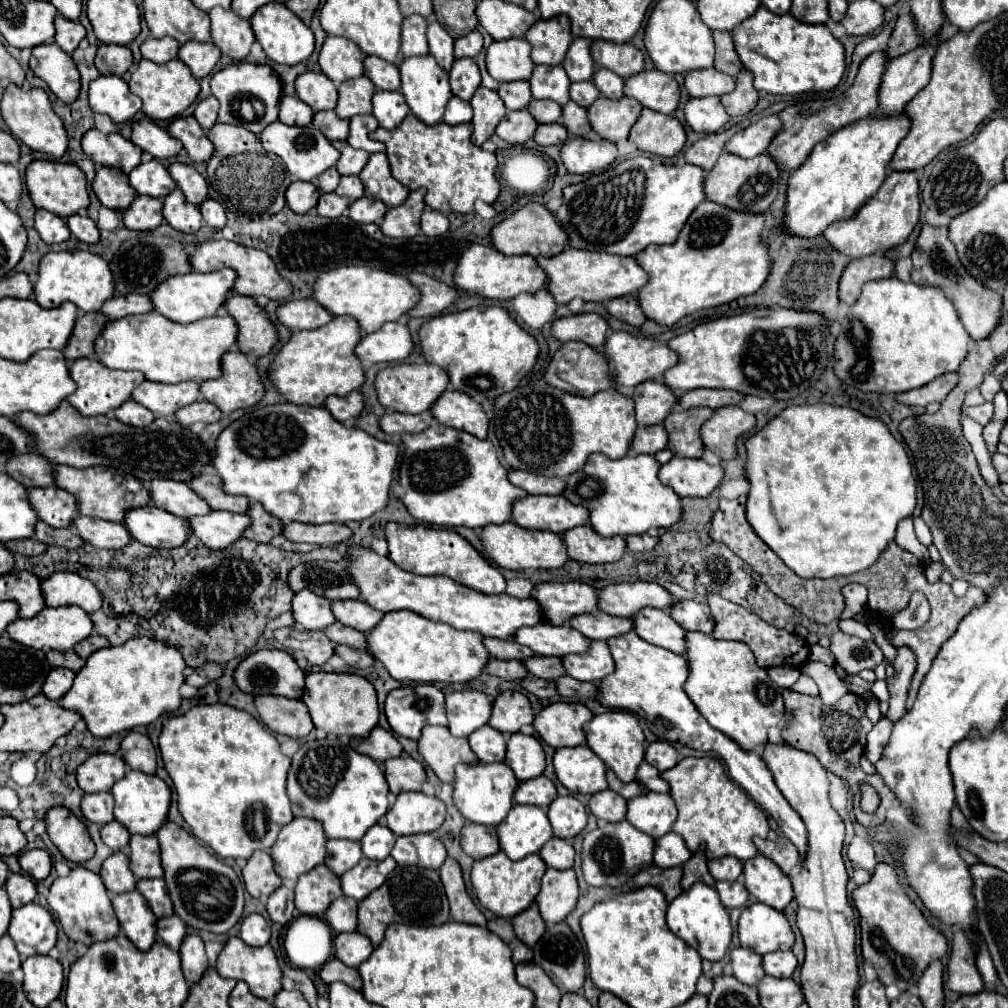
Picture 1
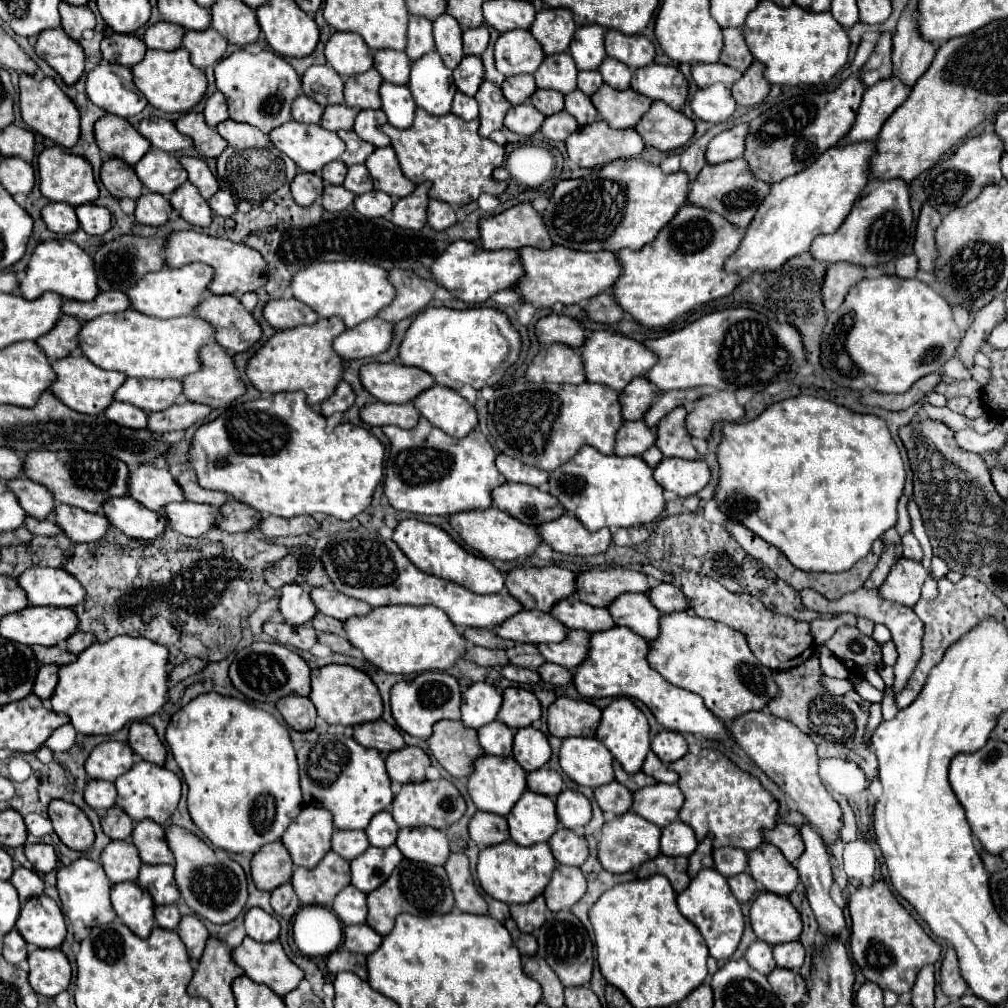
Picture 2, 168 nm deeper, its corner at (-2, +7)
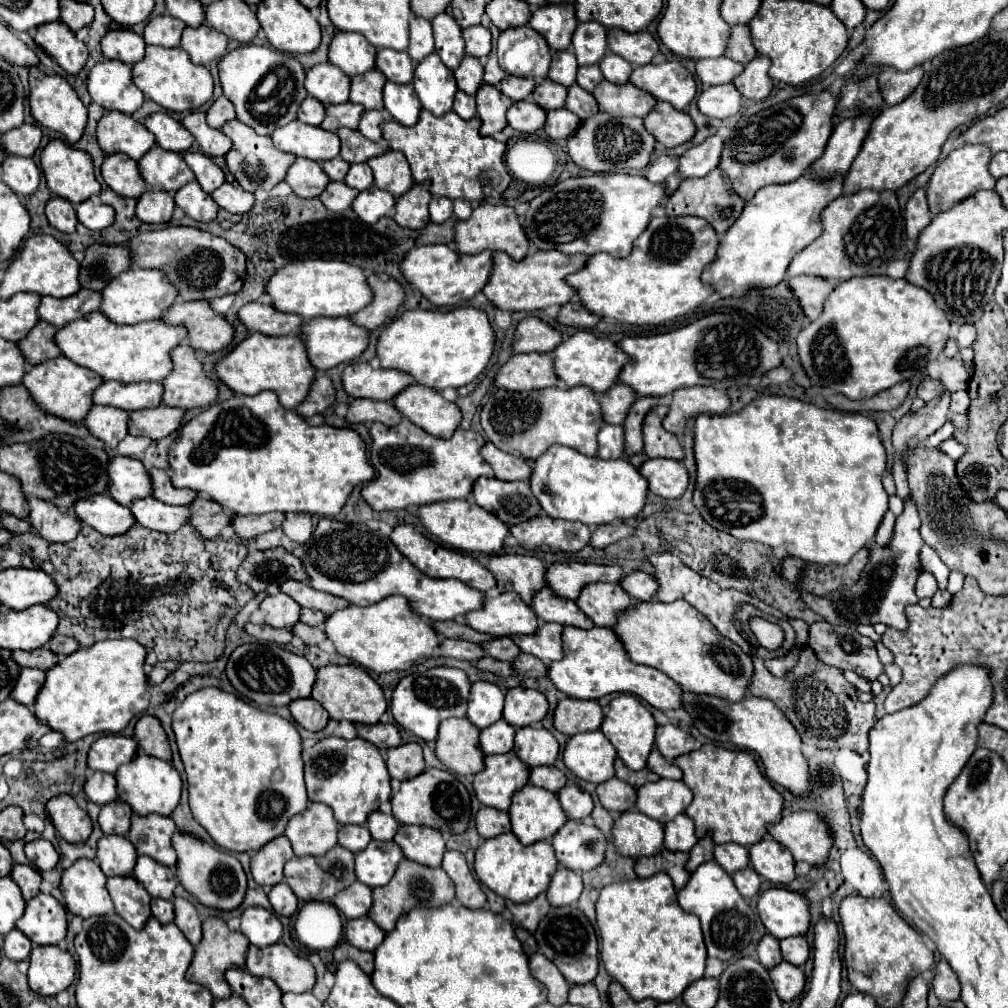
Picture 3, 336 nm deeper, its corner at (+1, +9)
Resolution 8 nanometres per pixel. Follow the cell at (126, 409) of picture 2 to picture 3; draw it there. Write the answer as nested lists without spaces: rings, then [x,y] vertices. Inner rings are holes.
[[[92,406],[84,418],[84,426],[94,438],[104,442],[108,452],[114,452],[118,442],[128,434],[128,412],[120,408]]]

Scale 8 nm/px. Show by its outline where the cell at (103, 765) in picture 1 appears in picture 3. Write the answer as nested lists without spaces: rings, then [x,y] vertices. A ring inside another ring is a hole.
[[[108,734],[98,738],[88,754],[88,766],[92,770],[114,774],[122,764],[128,764],[136,756],[138,744],[134,738],[120,734]]]

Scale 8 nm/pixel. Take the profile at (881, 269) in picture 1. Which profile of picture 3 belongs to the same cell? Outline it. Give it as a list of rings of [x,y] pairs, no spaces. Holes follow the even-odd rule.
[[[786,276],[786,282],[788,288],[794,292],[794,296],[798,298],[806,318],[816,320],[816,316],[820,316],[822,312],[826,296],[832,292],[832,286],[826,280],[816,280],[812,276],[796,276],[796,278]]]

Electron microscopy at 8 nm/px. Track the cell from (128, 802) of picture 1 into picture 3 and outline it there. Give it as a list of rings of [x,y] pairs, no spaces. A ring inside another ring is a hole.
[[[138,754],[130,764],[118,768],[116,780],[118,780],[118,798],[132,804],[132,810],[140,816],[148,816],[148,814],[170,816],[180,802],[182,778],[178,770],[166,760]]]

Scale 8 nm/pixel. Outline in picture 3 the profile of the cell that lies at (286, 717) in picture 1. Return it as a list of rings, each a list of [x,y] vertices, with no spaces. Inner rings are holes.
[[[314,698],[294,700],[288,708],[292,712],[294,722],[300,724],[302,728],[310,730],[310,732],[320,732],[328,724],[328,720],[330,720],[328,712]]]

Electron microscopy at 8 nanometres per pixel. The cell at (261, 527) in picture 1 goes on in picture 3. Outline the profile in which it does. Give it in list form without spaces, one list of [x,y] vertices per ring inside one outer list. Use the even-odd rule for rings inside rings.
[[[196,496],[190,508],[190,526],[206,540],[220,536],[220,530],[228,526],[228,520],[232,520],[232,514],[228,514],[218,504],[212,504],[212,500],[204,500],[204,496]]]

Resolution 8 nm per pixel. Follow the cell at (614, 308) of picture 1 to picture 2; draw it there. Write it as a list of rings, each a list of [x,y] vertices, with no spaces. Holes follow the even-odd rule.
[[[607,290],[607,292],[603,292],[603,294],[595,296],[595,298],[591,298],[591,302],[589,302],[589,306],[585,310],[587,310],[587,314],[589,314],[591,320],[603,322],[603,324],[617,324],[625,316],[623,308],[617,306],[615,296],[613,296],[611,290]]]

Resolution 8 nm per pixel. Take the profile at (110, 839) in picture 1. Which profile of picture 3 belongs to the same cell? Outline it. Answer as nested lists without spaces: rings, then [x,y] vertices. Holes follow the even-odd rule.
[[[114,800],[102,806],[98,824],[102,826],[104,834],[126,834],[130,830],[130,816],[132,808],[122,800]]]

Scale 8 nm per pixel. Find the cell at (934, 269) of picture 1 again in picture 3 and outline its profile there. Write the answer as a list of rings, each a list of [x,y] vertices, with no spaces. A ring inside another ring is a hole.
[[[918,188],[908,204],[906,204],[906,214],[904,214],[904,220],[906,220],[906,234],[916,240],[920,230],[926,228],[930,224],[930,212],[928,212],[928,204],[926,204],[926,192],[924,188]]]

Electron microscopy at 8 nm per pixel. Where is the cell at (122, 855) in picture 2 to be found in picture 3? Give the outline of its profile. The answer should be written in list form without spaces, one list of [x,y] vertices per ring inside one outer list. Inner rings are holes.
[[[108,834],[98,840],[96,858],[106,876],[128,876],[134,872],[136,848],[126,836]]]

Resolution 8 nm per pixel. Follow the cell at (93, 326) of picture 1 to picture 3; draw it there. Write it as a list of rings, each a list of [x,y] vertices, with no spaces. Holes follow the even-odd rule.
[[[40,320],[28,332],[28,336],[18,342],[18,348],[30,366],[60,356],[60,350],[56,350],[56,344],[52,340],[54,332],[56,332],[56,328],[52,328],[52,324],[44,324],[44,320]]]

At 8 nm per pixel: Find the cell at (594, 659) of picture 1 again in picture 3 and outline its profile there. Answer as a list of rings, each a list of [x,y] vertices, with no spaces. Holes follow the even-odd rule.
[[[540,622],[538,630],[530,636],[512,634],[512,642],[526,654],[538,656],[544,664],[550,664],[552,660],[560,660],[562,656],[562,644],[560,644],[560,624],[548,624]]]

